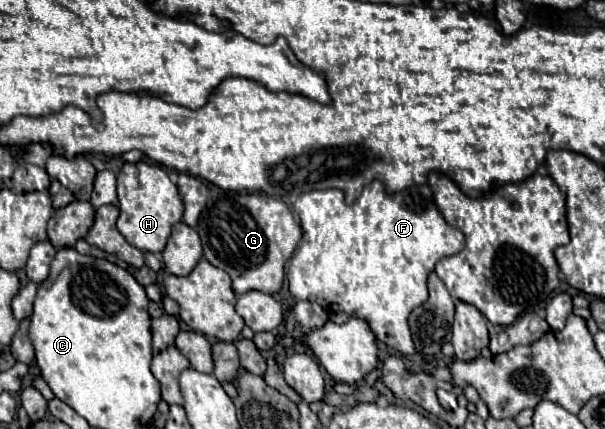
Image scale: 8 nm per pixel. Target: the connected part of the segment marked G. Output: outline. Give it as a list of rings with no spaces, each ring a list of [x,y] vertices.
[[[218,192],[210,196],[196,232],[200,234],[204,256],[210,264],[230,274],[236,294],[248,290],[276,294],[284,282],[284,266],[302,240],[302,226],[290,208],[262,192]]]

